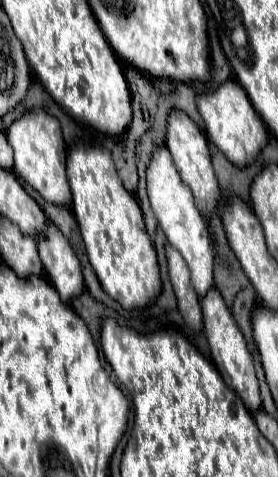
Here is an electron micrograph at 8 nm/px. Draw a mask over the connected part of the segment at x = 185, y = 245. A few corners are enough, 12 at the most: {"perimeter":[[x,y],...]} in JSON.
{"perimeter":[[166,146],[146,168],[148,200],[198,296],[214,286],[210,232]]}

